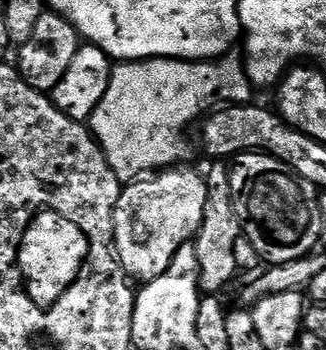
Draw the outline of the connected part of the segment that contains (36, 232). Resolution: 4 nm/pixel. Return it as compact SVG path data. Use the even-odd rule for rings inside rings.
M40 212L23 236L17 262L30 298L46 311L54 308L80 275L88 253L88 237L72 220L66 219L59 212Z

